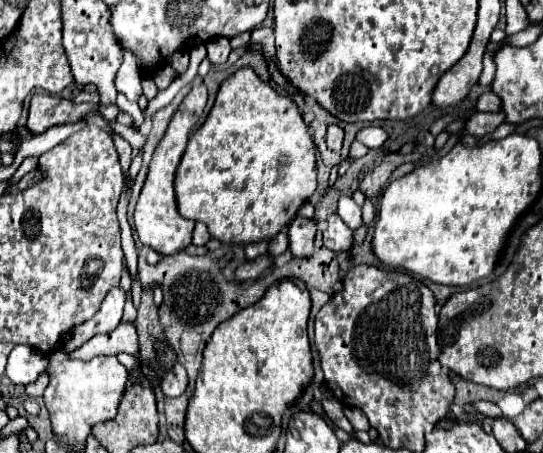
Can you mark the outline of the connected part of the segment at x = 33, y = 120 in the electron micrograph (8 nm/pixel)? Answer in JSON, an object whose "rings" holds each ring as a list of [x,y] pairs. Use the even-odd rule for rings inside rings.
{"rings":[[[34,94],[30,100],[26,126],[32,134],[42,134],[54,124],[86,118],[92,110],[98,108],[92,104],[72,104],[70,100],[62,100],[52,94]]]}

